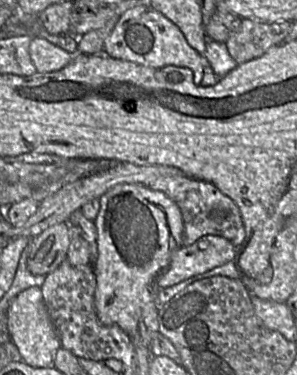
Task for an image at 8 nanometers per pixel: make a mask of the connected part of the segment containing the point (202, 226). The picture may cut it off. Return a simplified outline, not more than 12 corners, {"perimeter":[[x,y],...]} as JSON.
{"perimeter":[[183,175],[144,185],[180,208],[183,246],[206,235],[244,242],[238,206],[214,184]]}

